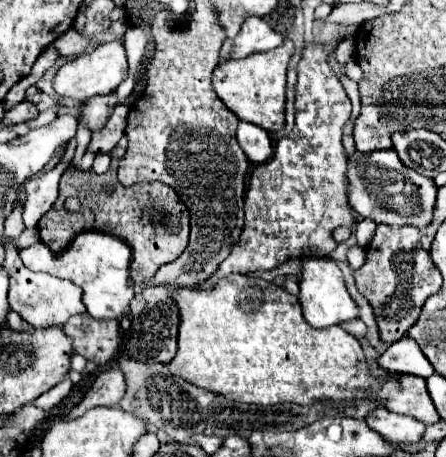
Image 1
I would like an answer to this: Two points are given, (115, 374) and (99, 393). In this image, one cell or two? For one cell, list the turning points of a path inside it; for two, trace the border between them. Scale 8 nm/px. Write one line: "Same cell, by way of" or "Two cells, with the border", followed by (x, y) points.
Same cell, by way of (109, 393)

